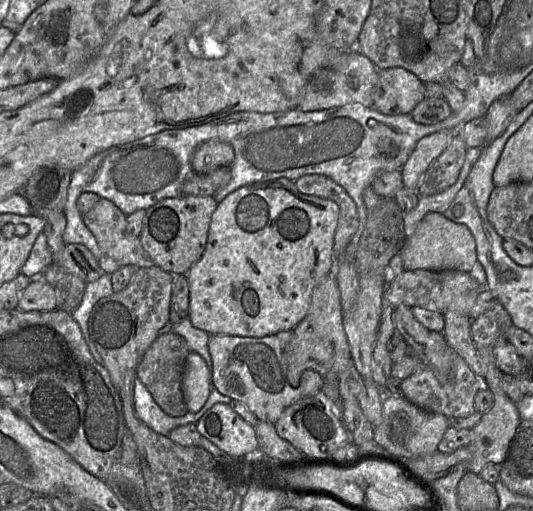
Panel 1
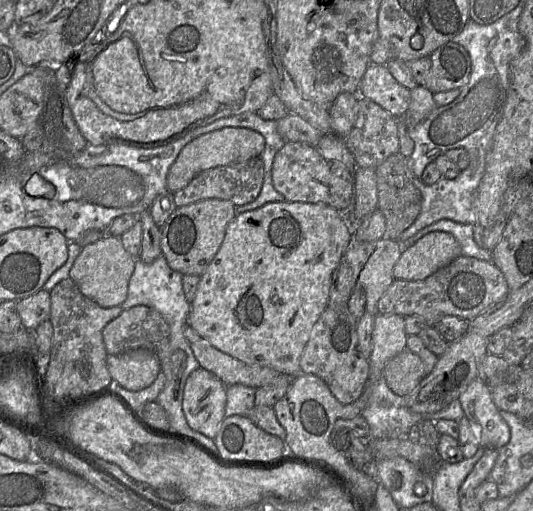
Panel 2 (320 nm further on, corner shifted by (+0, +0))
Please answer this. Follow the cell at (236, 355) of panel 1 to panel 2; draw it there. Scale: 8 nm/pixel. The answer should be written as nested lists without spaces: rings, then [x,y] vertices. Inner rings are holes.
[[[188,324],[184,336],[199,366],[214,374],[226,386],[241,384],[257,389],[278,382],[279,378],[289,377],[270,367],[249,365],[221,352]]]

